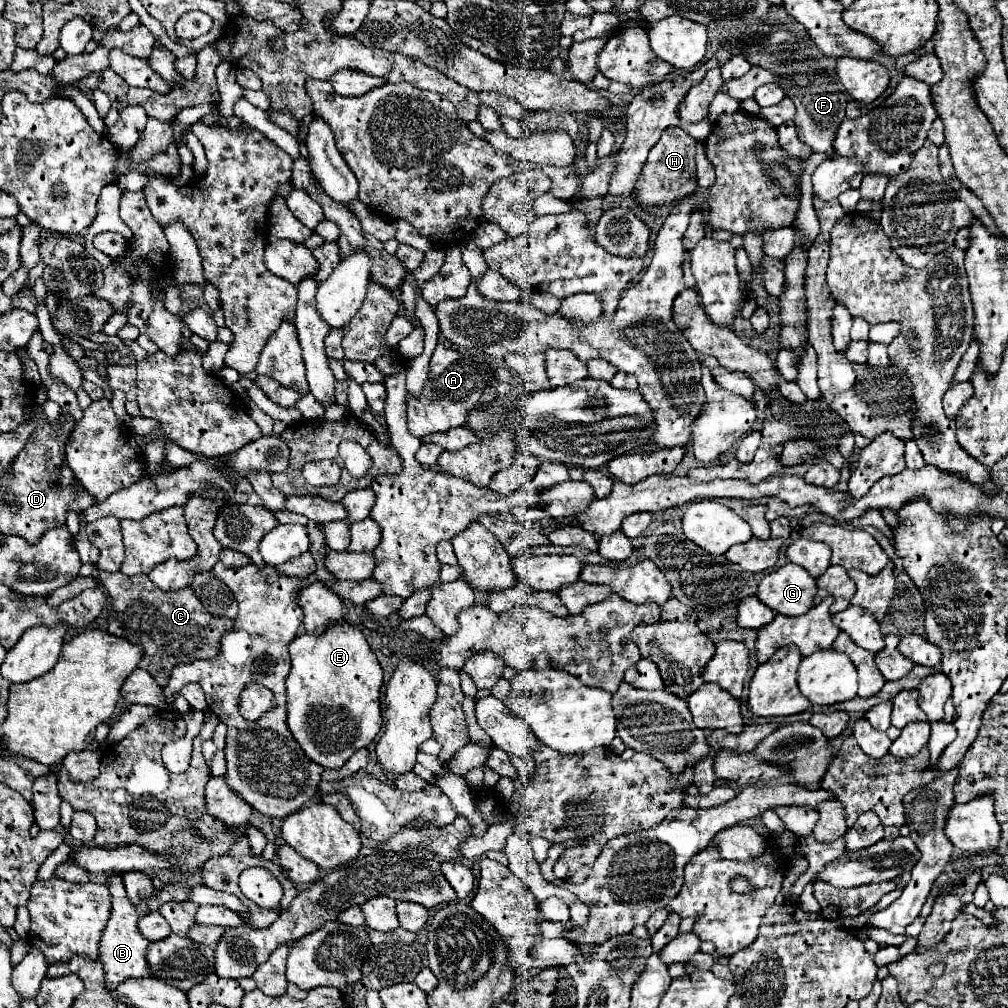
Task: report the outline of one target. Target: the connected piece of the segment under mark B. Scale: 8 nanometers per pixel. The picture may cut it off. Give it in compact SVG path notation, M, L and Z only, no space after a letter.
M121 874L109 876L107 888L111 894L111 916L105 924L103 936L99 940L99 958L101 958L101 964L105 968L105 986L109 990L115 990L117 984L121 984L123 980L149 976L149 964L145 962L145 950L149 946L149 940L145 936L141 936L141 932L137 930L137 912L125 894Z

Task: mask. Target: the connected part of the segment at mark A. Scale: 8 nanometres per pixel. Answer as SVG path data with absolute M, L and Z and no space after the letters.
M437 344L431 364L429 378L419 396L407 396L407 428L413 436L421 438L433 432L445 432L467 422L467 414L477 406L483 390L493 384L493 364L475 352L457 352L445 344Z

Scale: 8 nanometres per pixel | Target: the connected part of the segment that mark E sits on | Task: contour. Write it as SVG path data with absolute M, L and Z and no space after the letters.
M335 624L325 634L303 634L289 644L291 672L287 676L287 728L307 758L323 768L341 768L357 750L367 748L381 730L379 690L383 670L359 626Z

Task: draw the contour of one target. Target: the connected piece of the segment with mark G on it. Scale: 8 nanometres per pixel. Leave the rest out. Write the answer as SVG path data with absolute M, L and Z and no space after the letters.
M791 562L765 574L757 586L757 598L783 616L805 614L813 606L815 592L815 578Z

